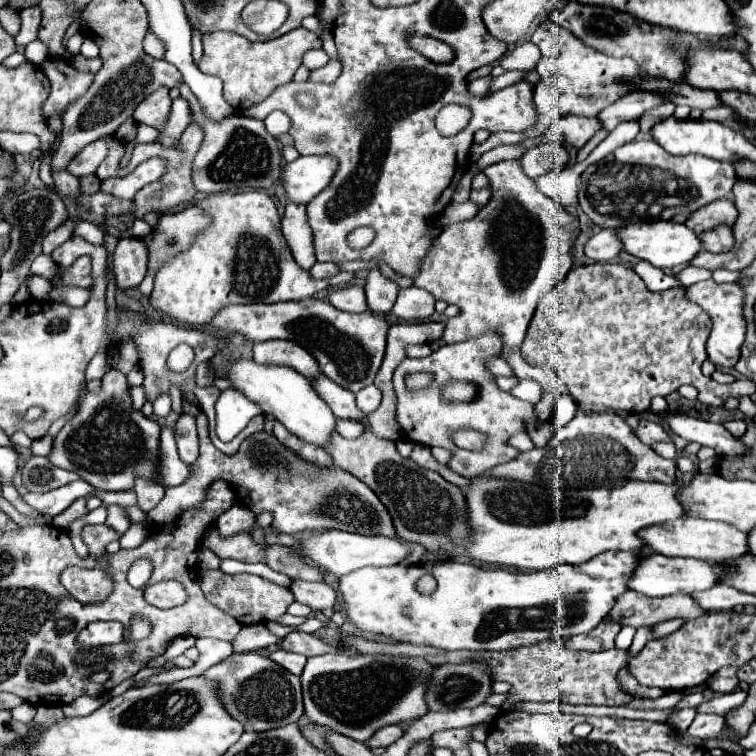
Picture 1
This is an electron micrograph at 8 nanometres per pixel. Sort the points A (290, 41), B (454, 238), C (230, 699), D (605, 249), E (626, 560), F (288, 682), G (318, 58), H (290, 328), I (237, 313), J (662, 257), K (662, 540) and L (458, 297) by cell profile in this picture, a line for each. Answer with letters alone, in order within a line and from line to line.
A
B L
C F
D
E
G
H I
J
K

